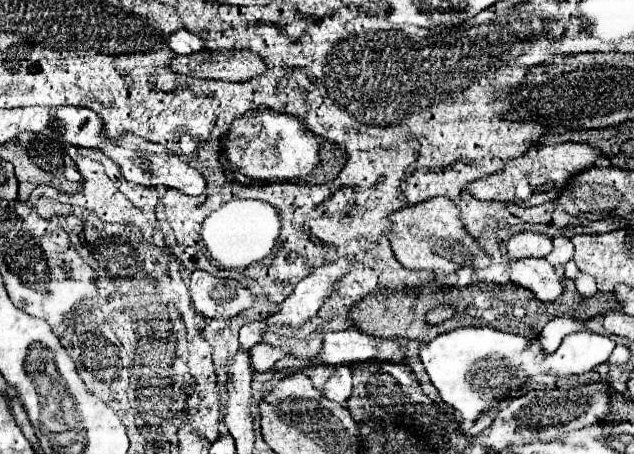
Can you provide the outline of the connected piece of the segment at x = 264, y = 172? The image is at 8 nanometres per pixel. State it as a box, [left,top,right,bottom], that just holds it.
[222,109,344,185]

